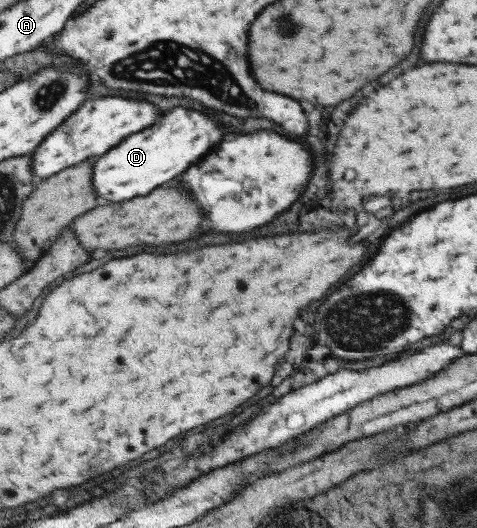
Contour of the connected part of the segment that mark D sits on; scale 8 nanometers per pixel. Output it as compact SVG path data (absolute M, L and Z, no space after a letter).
M175 107L173 111L161 115L151 127L139 133L131 133L131 137L125 137L119 145L97 157L92 175L93 191L109 203L147 195L153 187L173 179L193 163L197 163L211 147L221 141L221 137L223 129L213 115Z

